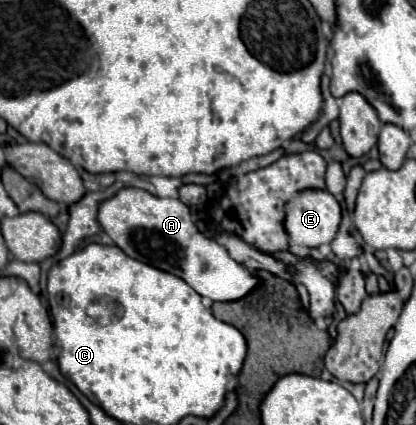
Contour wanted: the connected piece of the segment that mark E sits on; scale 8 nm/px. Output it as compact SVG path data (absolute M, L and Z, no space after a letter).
M302 190L284 206L284 230L294 244L318 248L320 244L330 244L334 240L340 216L340 204L328 190Z

